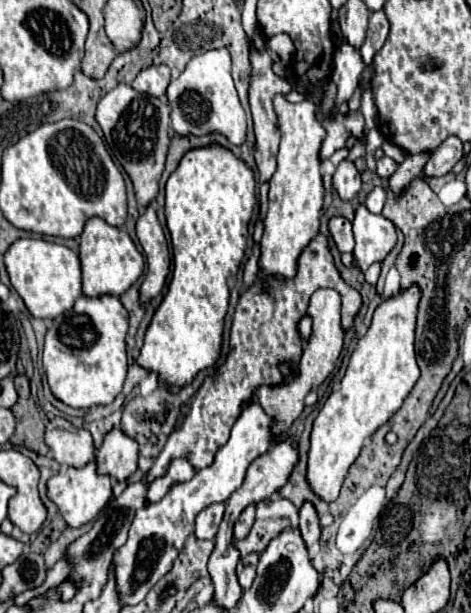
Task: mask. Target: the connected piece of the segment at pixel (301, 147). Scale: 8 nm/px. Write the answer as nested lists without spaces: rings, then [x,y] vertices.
[[[282,94],[274,98],[274,110],[278,114],[278,128],[280,128],[280,150],[278,150],[278,168],[274,176],[270,178],[270,208],[264,218],[264,236],[260,240],[260,272],[258,276],[268,274],[280,274],[284,278],[296,276],[296,258],[300,256],[300,250],[308,246],[308,242],[318,234],[320,228],[320,210],[324,202],[324,186],[322,186],[322,174],[320,174],[320,146],[326,136],[324,126],[316,118],[316,104],[314,100],[306,98],[302,102],[288,102]]]

